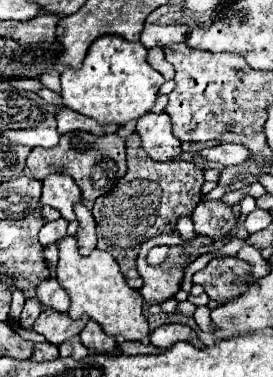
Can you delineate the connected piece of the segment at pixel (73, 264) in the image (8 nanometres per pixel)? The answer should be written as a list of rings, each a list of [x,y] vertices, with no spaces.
[[[74,236],[62,238],[58,244],[60,244],[60,260],[56,268],[56,278],[60,280],[60,286],[68,292],[72,302],[68,316],[72,320],[78,320],[86,314],[94,322],[98,322],[102,330],[110,336],[122,336],[126,340],[140,340],[140,342],[148,340],[150,334],[148,320],[142,312],[144,300],[138,290],[126,284],[112,254],[94,250],[90,256],[80,256]]]

